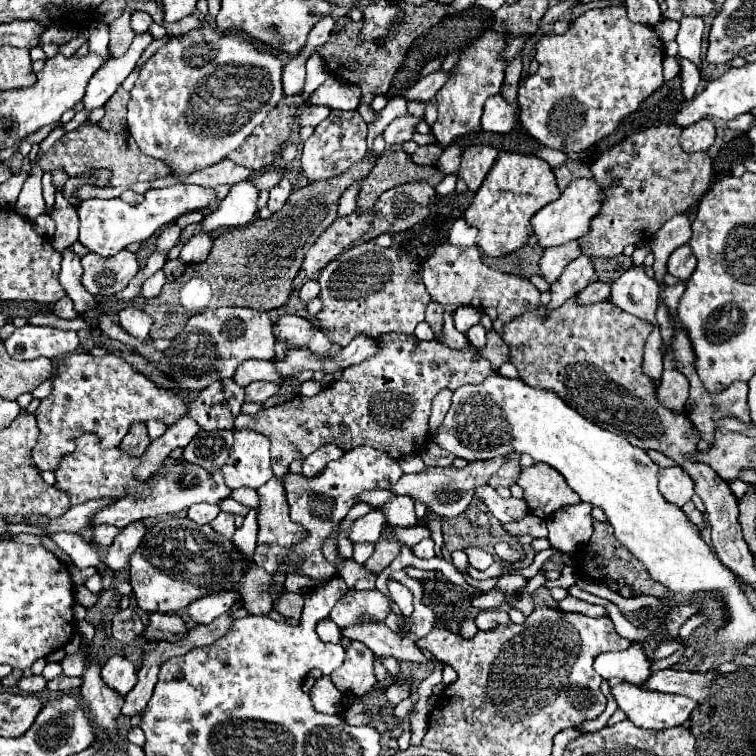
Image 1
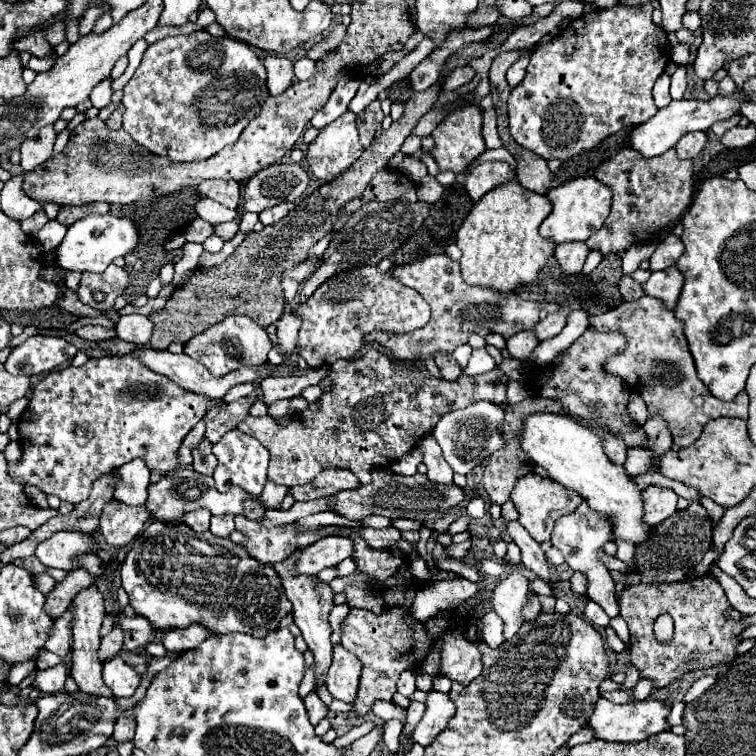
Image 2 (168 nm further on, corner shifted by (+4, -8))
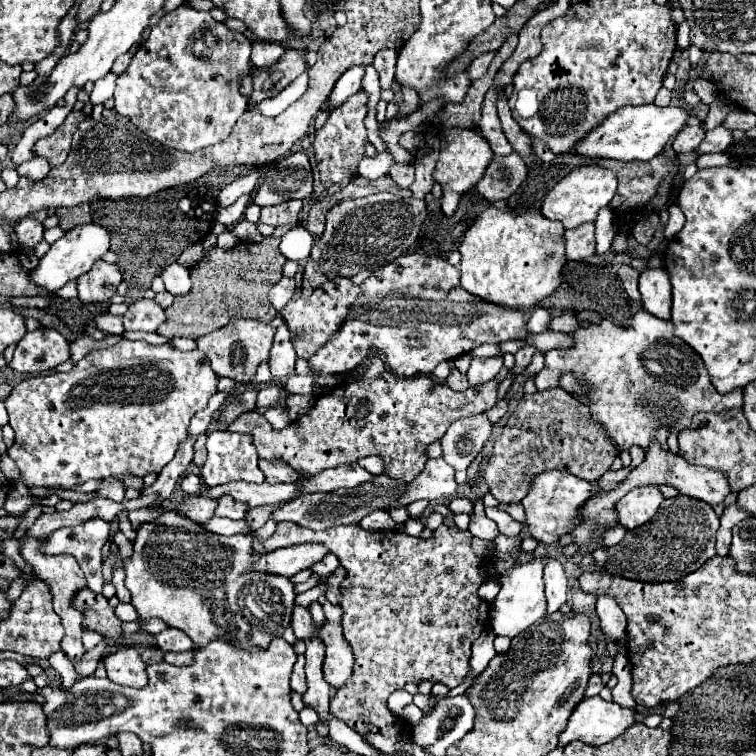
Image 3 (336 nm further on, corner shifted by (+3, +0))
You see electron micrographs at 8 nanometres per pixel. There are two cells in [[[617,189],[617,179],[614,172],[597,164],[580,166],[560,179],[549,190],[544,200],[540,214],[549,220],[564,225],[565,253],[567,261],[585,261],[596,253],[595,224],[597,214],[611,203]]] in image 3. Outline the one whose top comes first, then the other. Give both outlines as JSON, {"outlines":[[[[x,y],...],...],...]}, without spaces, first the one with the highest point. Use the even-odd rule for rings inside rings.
{"outlines":[[[[597,164],[580,166],[560,179],[549,190],[544,200],[540,214],[549,220],[557,221],[564,225],[564,229],[581,227],[584,223],[593,223],[602,208],[611,203],[617,189],[617,179],[614,172],[608,168],[602,168]]],[[[584,223],[578,228],[565,229],[564,239],[567,261],[585,261],[596,253],[594,223]]]]}

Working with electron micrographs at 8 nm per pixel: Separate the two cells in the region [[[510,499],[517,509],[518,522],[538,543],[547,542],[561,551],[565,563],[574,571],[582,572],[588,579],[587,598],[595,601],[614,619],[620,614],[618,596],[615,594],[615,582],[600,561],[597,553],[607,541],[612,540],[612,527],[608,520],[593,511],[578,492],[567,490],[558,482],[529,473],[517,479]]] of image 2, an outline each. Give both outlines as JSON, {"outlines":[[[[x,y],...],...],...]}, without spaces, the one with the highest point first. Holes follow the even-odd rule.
{"outlines":[[[[529,473],[517,479],[510,494],[510,499],[517,509],[518,522],[538,543],[551,540],[555,521],[561,516],[577,510],[579,504],[583,502],[583,497],[579,496],[578,492],[567,490],[558,482],[543,478],[536,473]]],[[[586,501],[581,502],[577,510],[571,514],[565,514],[555,521],[551,544],[561,551],[565,563],[574,571],[582,572],[588,579],[586,590],[587,598],[595,601],[608,614],[609,618],[614,619],[620,614],[618,596],[615,594],[615,582],[607,571],[605,565],[600,561],[597,553],[607,541],[612,540],[612,527],[608,520],[593,511]]]]}

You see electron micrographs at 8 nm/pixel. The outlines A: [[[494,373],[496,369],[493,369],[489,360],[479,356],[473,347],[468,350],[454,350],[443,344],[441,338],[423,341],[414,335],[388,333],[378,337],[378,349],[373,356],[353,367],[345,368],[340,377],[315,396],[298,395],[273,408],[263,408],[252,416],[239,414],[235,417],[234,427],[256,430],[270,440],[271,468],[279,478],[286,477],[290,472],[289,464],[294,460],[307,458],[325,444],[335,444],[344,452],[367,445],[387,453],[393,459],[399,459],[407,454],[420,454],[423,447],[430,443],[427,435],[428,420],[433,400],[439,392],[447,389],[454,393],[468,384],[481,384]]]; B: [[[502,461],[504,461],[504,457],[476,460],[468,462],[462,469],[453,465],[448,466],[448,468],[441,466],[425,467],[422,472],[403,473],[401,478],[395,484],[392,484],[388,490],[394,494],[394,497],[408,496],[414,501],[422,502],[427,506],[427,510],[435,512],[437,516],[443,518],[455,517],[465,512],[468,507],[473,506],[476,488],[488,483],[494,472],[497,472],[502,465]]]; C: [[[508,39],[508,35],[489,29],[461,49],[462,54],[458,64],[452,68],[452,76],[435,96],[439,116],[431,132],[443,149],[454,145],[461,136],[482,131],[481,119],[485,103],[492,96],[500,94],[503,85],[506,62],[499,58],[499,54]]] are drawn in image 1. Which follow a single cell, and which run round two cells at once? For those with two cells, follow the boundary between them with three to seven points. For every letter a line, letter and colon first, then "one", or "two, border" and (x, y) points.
A: one
B: one
C: one

